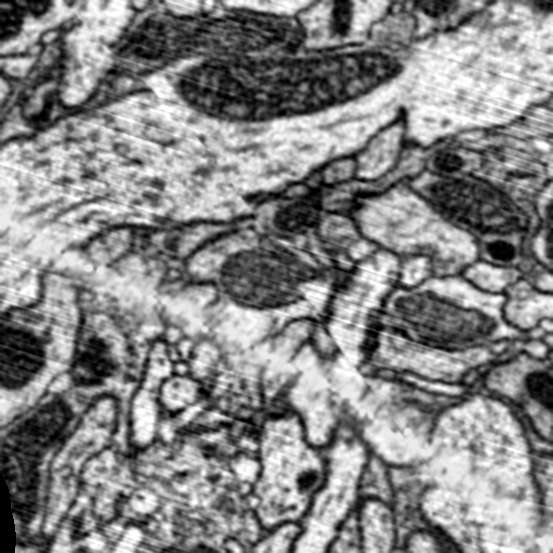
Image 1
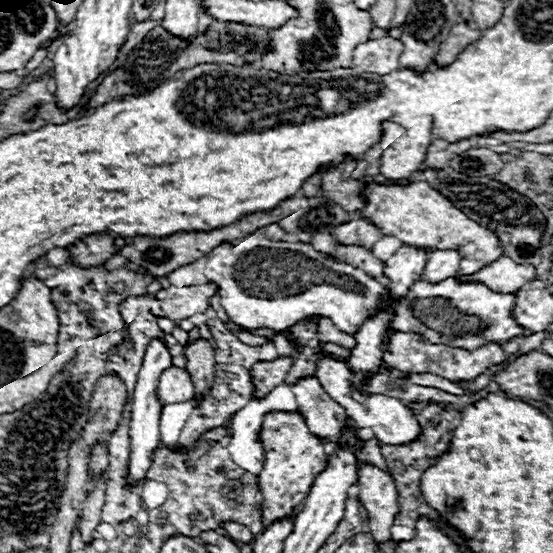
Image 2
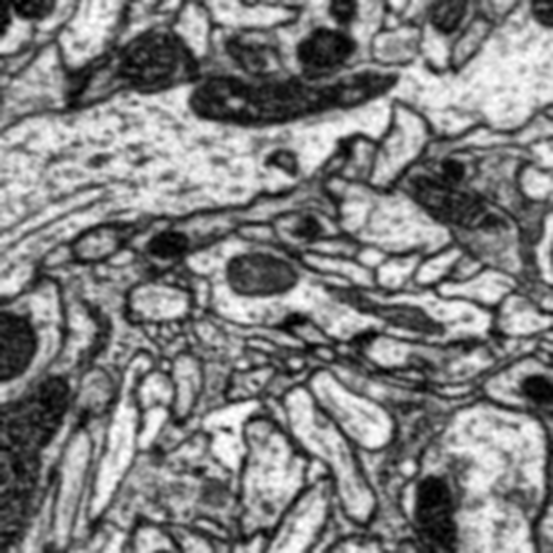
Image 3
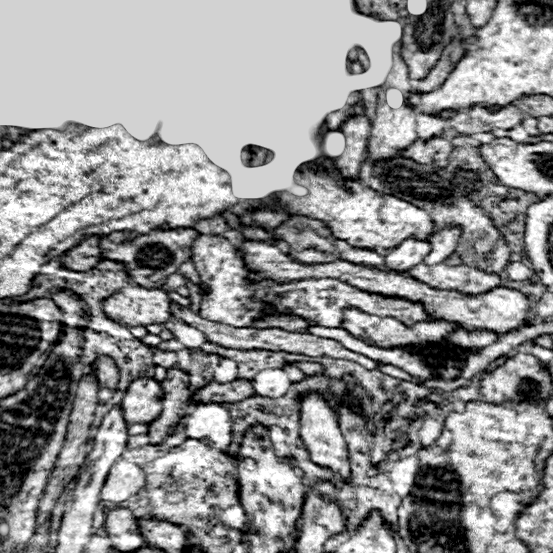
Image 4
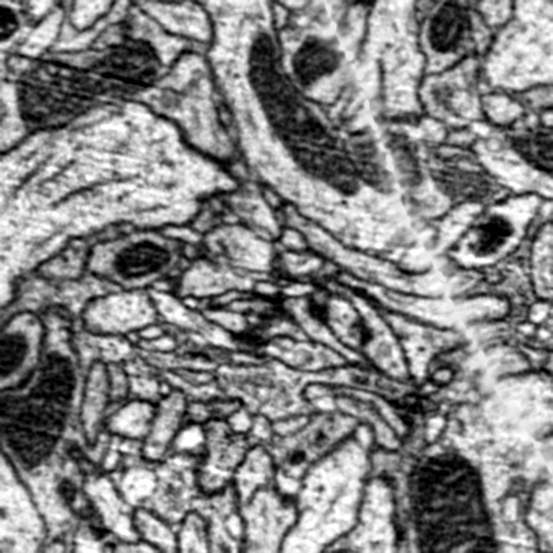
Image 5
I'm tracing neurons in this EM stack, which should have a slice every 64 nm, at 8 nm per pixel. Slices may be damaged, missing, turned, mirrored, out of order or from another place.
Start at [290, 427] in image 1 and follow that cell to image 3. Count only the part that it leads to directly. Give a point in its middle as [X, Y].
[275, 476]

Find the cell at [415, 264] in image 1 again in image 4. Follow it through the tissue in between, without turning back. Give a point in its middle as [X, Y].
[443, 242]

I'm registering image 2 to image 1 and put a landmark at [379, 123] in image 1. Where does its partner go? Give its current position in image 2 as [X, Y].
[373, 139]

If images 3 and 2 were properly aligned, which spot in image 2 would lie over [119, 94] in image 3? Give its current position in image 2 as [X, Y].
[110, 105]

